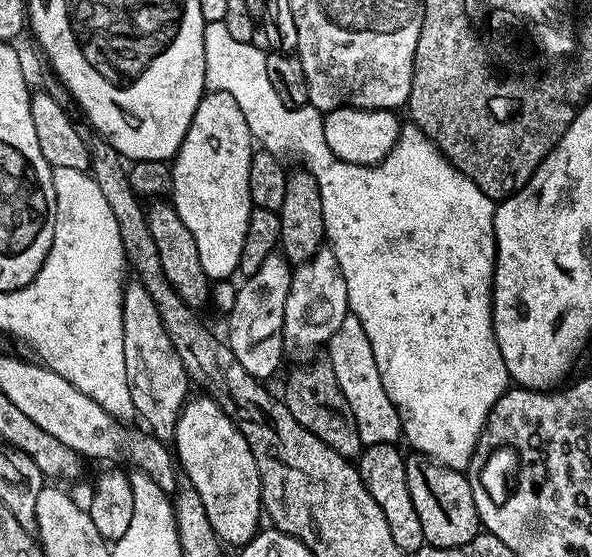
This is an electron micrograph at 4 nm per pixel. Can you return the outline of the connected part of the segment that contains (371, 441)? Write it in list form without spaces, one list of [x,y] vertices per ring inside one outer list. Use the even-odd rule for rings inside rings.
[[[349,312],[342,324],[338,324],[338,332],[327,342],[327,350],[326,360],[334,368],[334,376],[338,376],[338,384],[354,412],[361,443],[364,446],[399,443],[402,438],[400,414],[390,396],[386,396],[386,388],[382,388],[378,360],[374,360],[374,348],[370,348],[370,336],[366,336],[362,320]]]

